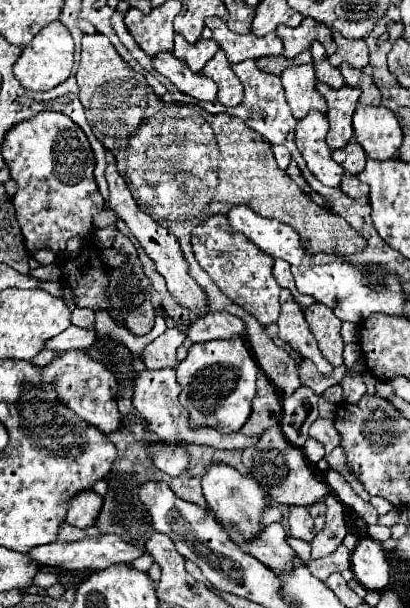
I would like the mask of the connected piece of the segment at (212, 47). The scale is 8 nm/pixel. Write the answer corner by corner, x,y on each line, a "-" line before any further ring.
175,36
175,48
173,48
173,54
183,60
193,72
201,72
201,68
205,66
205,62
215,56
215,52
219,50
219,44
209,38
199,38
195,44
189,44
183,36

